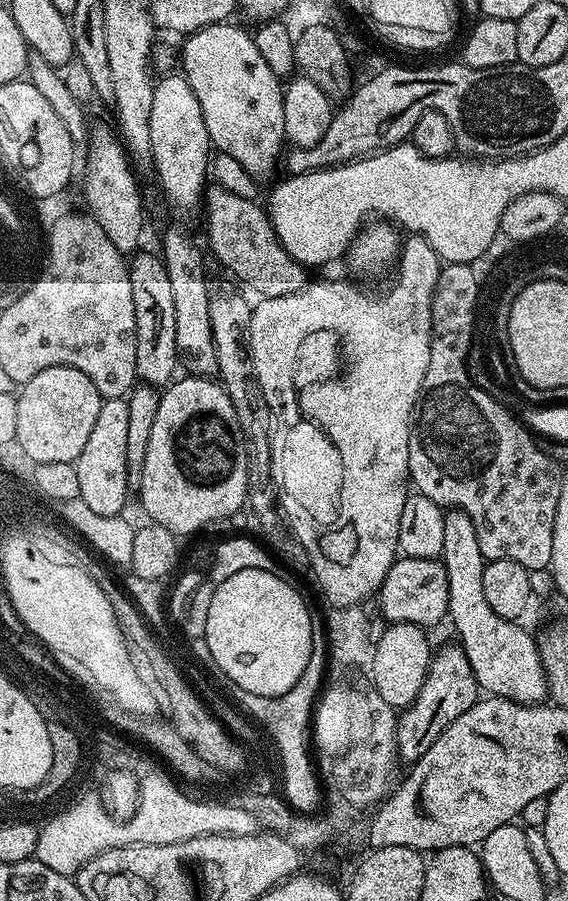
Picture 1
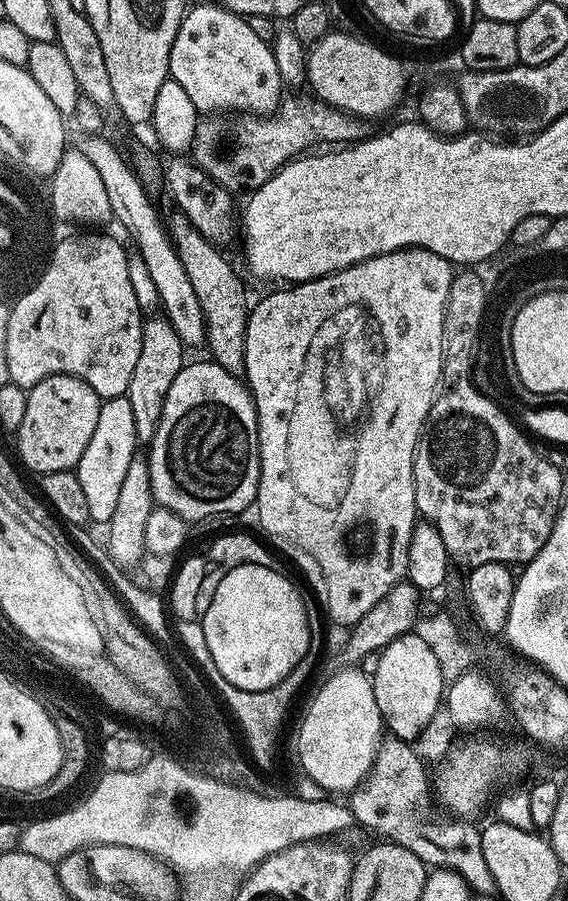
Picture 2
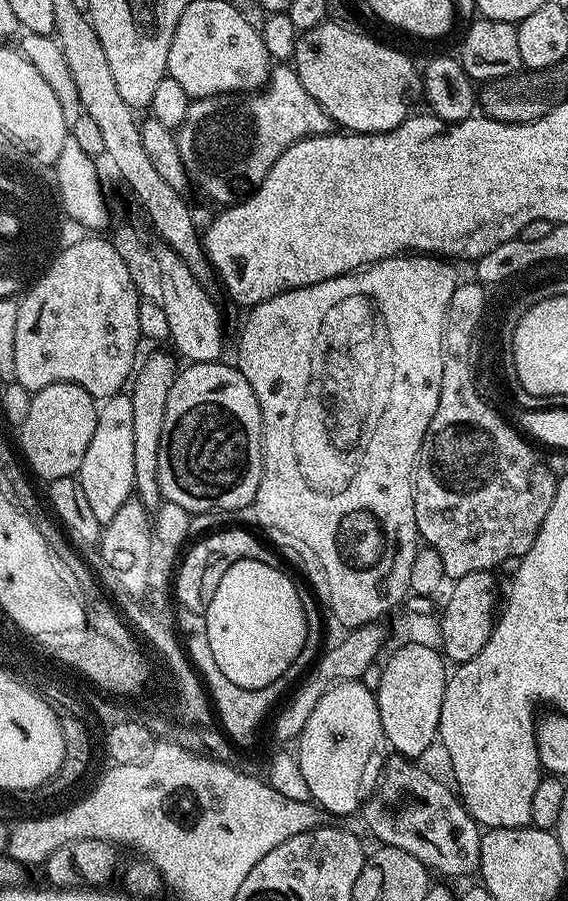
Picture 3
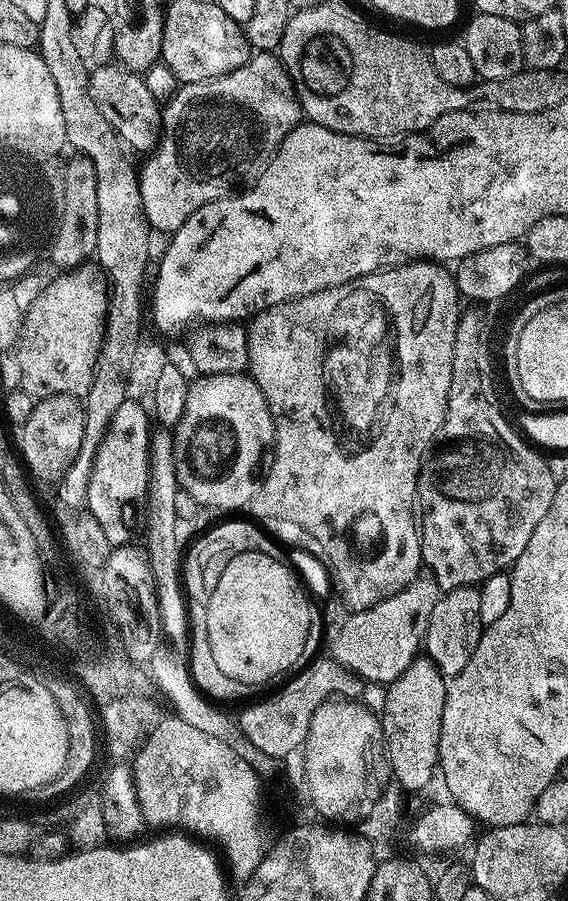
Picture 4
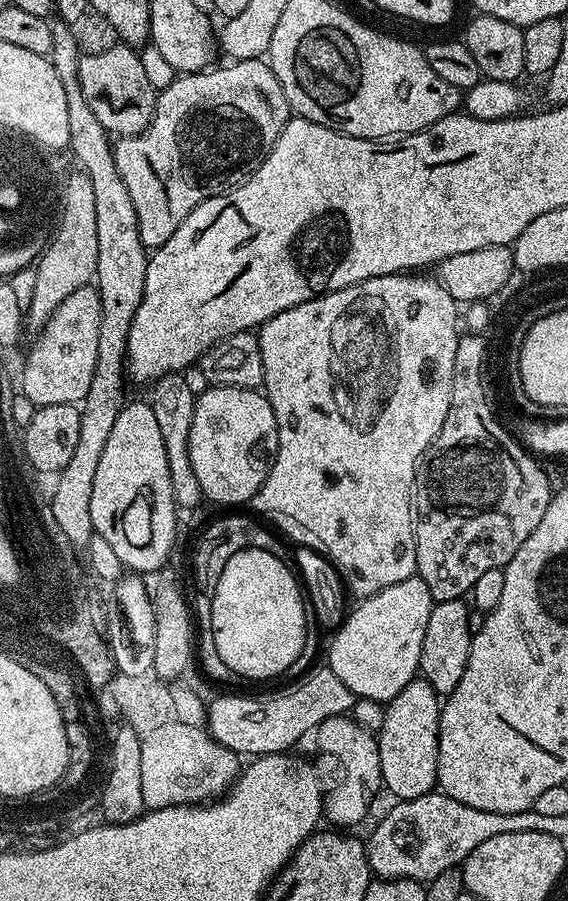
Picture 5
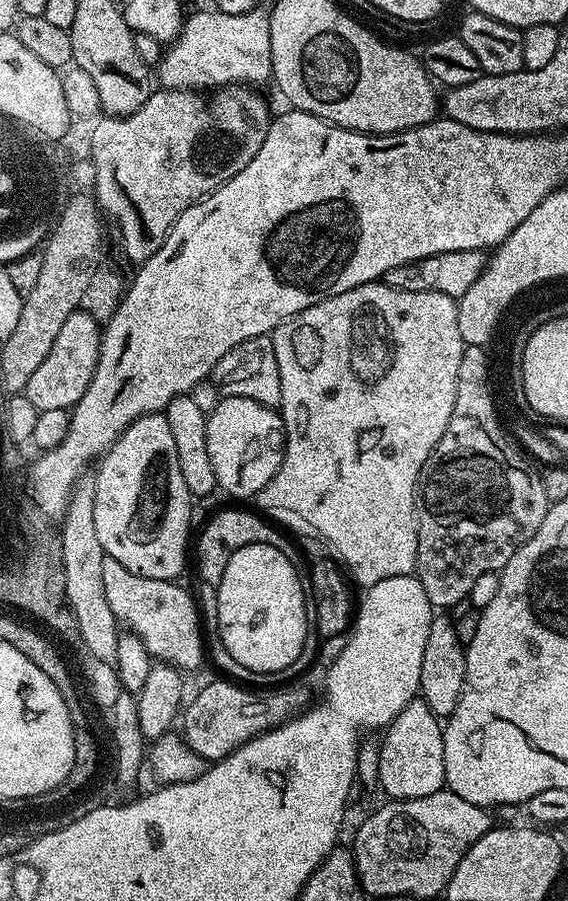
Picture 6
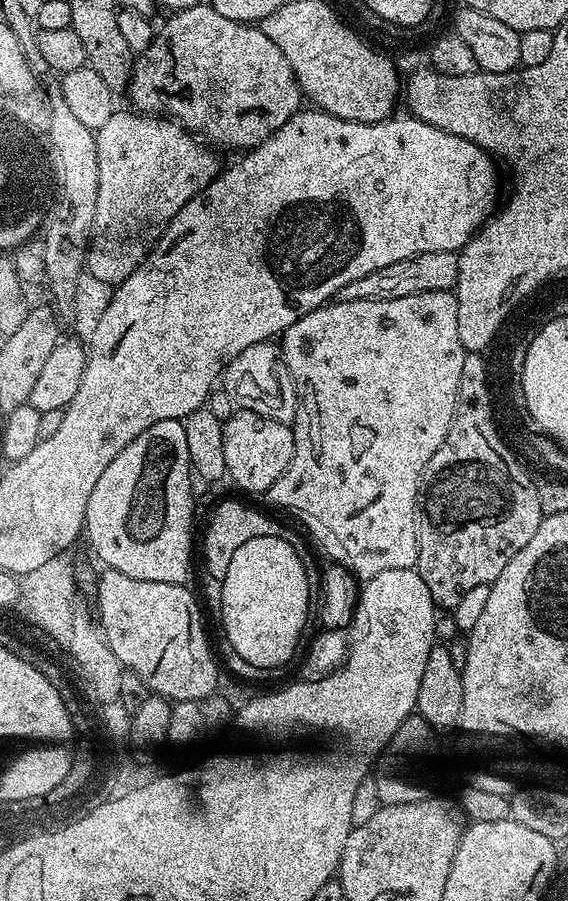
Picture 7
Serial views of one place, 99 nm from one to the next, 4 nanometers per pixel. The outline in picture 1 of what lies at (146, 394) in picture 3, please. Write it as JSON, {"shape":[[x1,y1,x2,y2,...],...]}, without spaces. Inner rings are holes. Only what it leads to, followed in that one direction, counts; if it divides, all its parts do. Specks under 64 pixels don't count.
{"shape":[[137,251,127,261,130,294,134,294,136,374,145,385,164,386,178,372,178,357,174,342,174,297,170,291,170,274,166,274,163,259,157,253,155,256,152,252,144,251]]}

